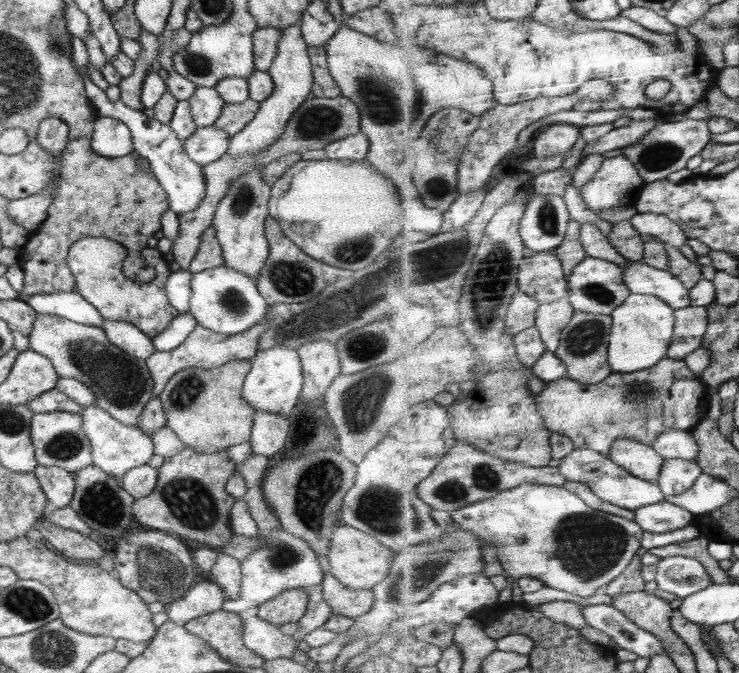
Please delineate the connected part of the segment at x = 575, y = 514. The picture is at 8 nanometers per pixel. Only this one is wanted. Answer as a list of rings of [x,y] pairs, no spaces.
[[[530,483],[503,492],[490,500],[474,502],[462,510],[454,511],[453,515],[456,523],[480,535],[486,544],[497,547],[498,559],[506,568],[507,595],[514,590],[513,582],[524,577],[540,578],[550,587],[586,598],[603,592],[638,556],[647,531],[639,522],[590,506],[579,494],[565,486]]]

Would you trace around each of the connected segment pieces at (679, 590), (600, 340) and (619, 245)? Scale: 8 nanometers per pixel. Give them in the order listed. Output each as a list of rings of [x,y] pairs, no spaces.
[[[688,555],[662,557],[656,582],[662,590],[688,598],[715,584],[708,567],[699,558]]]
[[[577,312],[571,325],[563,331],[561,346],[556,352],[557,356],[568,366],[569,379],[595,385],[607,381],[615,373],[609,362],[614,325],[615,319],[611,315]]]
[[[631,220],[616,223],[614,232],[608,237],[614,247],[626,258],[631,261],[644,261],[646,245],[643,234],[636,230]]]

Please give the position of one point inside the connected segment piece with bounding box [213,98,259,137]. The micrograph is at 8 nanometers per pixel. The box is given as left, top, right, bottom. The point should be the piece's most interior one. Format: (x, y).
(233, 118)

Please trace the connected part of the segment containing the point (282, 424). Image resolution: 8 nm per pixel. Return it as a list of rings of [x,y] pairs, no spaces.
[[[258,409],[255,411],[249,441],[252,453],[275,459],[285,445],[288,434],[288,417]]]

